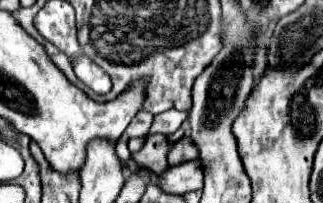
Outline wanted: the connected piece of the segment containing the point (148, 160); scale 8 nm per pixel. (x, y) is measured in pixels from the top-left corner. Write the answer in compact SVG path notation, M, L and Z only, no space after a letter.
M151 134L147 136L143 148L131 154L131 158L135 160L137 166L145 166L155 174L161 174L167 168L167 152L169 152L167 138L163 134Z

